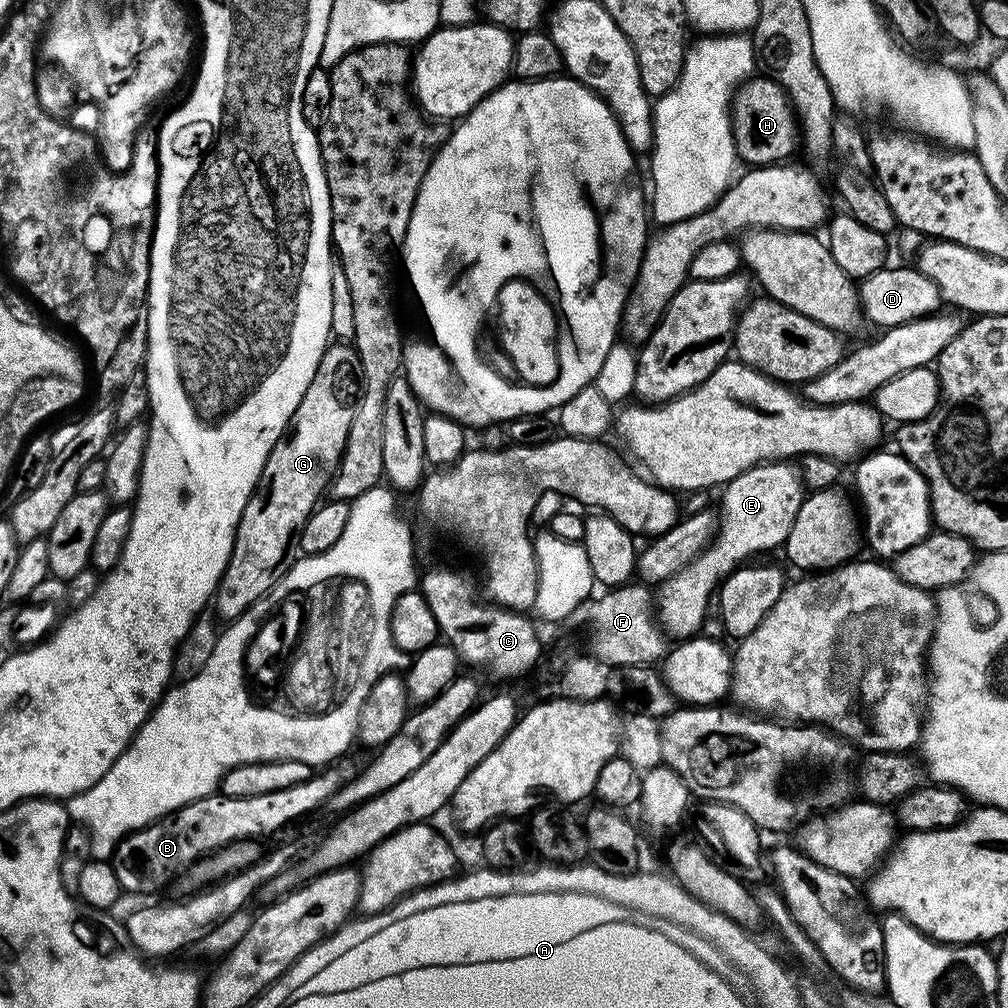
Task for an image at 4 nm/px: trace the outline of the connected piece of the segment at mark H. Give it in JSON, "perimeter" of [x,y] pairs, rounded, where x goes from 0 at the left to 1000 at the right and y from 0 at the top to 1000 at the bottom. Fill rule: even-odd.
{"perimeter":[[[757,73],[747,74],[730,88],[724,104],[726,116],[726,140],[730,143],[730,154],[735,160],[739,159],[742,165],[761,165],[781,160],[781,155],[792,147],[792,120],[790,112],[786,109],[786,100],[781,91],[772,81],[763,79]]]}

